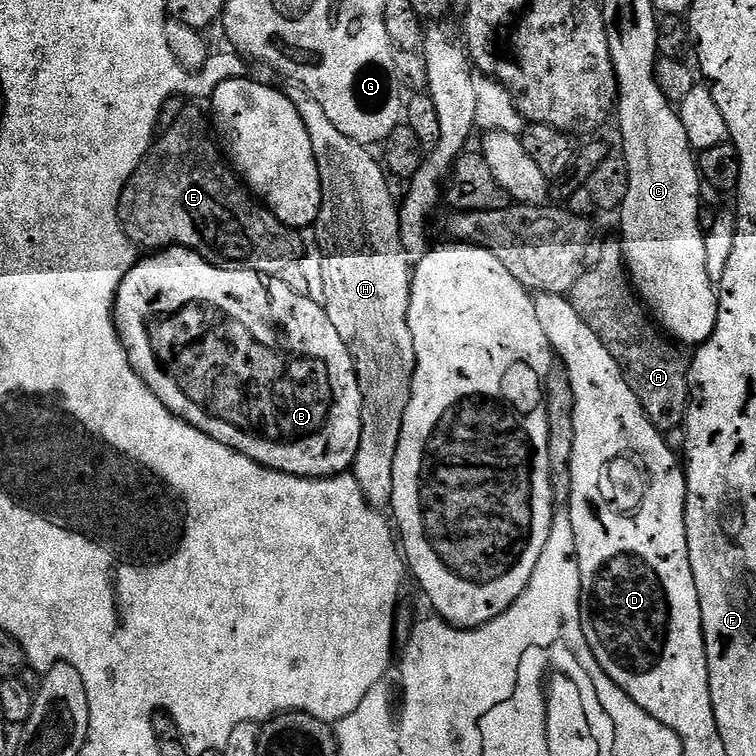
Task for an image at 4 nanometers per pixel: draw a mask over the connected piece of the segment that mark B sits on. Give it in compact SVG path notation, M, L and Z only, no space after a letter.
M166 248L145 256L148 256L145 260L144 257L137 259L120 283L116 292L114 319L133 370L160 399L162 406L166 406L187 424L193 424L198 431L222 442L233 452L241 452L264 467L275 468L277 472L284 472L288 476L327 478L347 473L355 465L362 438L364 395L356 377L356 363L352 361L346 342L342 342L342 334L334 330L334 322L330 322L323 303L316 301L315 304L311 295L295 293L279 276L265 276L262 272L251 272L245 268L212 264L189 248Z

